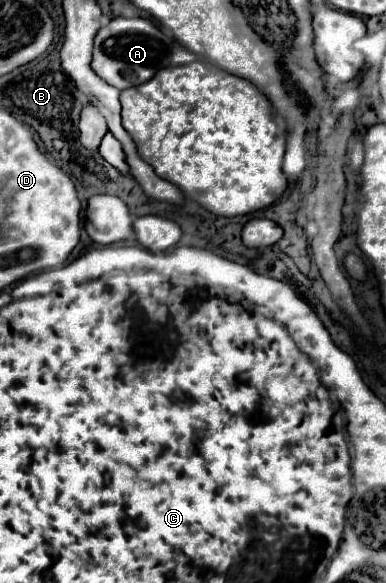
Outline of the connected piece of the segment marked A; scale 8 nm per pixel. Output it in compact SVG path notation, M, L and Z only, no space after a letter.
M117 17L109 25L101 27L95 35L95 49L93 49L93 61L91 69L109 85L117 89L127 89L141 85L143 81L151 79L159 69L169 65L173 39L169 39L165 33L161 33L149 19L133 17Z

